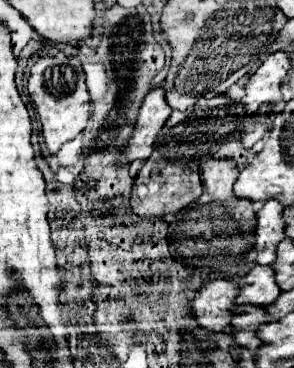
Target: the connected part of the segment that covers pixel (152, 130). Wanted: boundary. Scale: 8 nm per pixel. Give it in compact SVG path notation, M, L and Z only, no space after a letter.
M154 87L148 93L148 97L144 99L142 107L140 107L132 139L126 145L124 163L130 163L134 159L146 161L150 157L152 145L156 141L156 135L162 129L162 125L166 123L166 119L170 117L170 113L172 113L172 109L166 103L164 89L162 87Z

